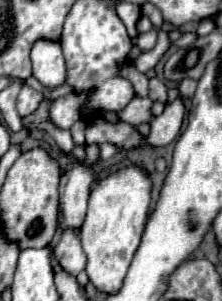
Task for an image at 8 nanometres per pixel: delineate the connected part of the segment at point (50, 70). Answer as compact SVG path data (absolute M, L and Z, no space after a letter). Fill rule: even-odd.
M39 38L31 48L33 76L49 88L61 86L65 80L65 60L61 52L61 44L57 40Z

